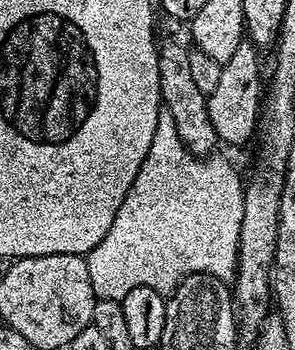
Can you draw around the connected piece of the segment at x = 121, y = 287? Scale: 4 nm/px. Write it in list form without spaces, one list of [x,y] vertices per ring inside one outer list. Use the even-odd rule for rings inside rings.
[[[161,112],[150,151],[146,151],[146,159],[142,159],[138,175],[126,199],[122,199],[110,231],[106,231],[106,239],[86,255],[90,287],[94,287],[96,298],[121,302],[134,287],[150,287],[167,295],[191,273],[209,273],[225,283],[235,277],[245,182],[240,181],[239,171],[226,158],[221,155],[198,157],[185,147],[184,140],[170,114]]]

